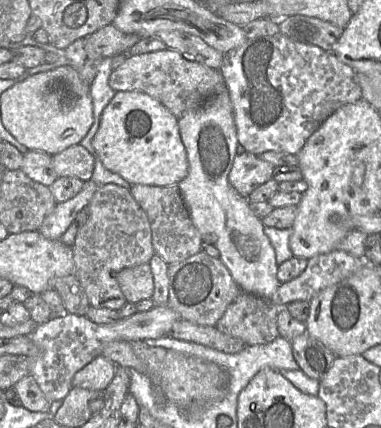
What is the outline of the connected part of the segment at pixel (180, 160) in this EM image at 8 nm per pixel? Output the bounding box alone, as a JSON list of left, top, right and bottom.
[92,92,189,185]

